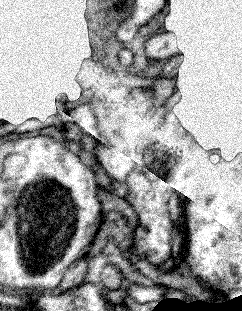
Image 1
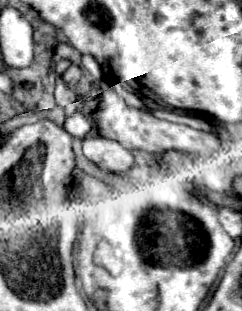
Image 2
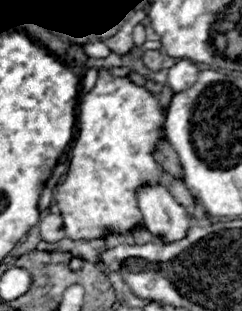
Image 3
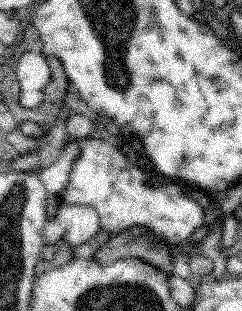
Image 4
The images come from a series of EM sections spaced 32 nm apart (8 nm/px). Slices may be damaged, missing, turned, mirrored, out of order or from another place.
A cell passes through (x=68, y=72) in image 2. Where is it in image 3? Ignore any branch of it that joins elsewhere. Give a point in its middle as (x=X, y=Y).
(x=52, y=230)

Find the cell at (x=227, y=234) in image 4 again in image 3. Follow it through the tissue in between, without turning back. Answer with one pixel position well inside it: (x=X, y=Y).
(x=95, y=48)

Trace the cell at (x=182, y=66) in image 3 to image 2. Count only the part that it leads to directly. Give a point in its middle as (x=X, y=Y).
(x=232, y=222)

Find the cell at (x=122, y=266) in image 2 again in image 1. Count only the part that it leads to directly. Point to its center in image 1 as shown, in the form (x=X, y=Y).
(x=27, y=208)

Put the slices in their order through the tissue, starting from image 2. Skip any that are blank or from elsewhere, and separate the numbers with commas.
2, 1, 4, 3

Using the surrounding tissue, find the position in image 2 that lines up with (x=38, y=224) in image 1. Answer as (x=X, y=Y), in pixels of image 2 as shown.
(x=171, y=245)

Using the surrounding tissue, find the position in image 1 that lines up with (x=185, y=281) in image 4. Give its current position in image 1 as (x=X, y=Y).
(x=88, y=272)

